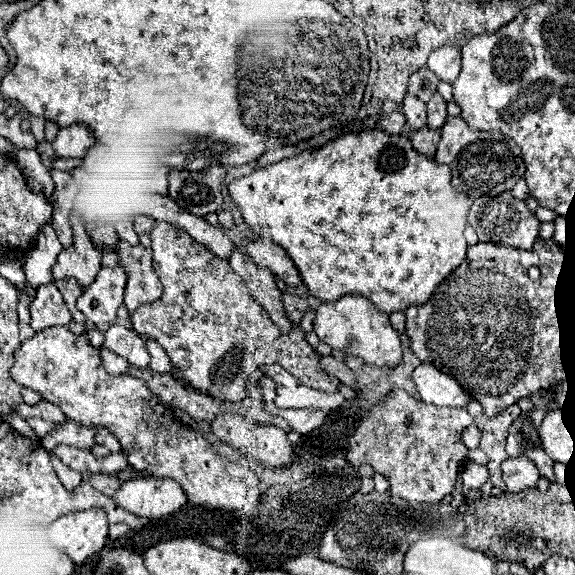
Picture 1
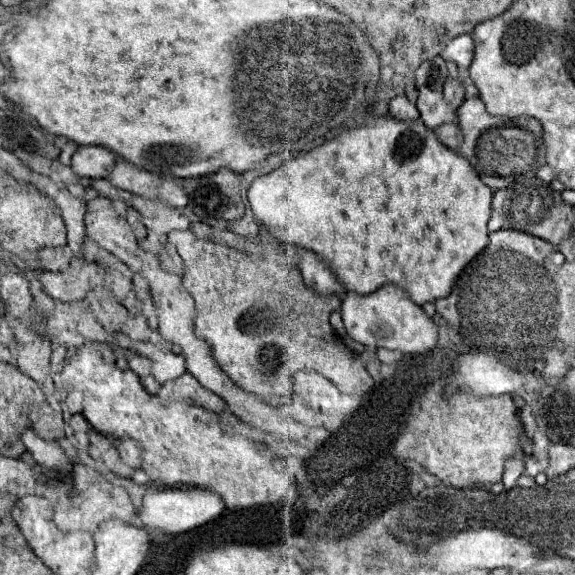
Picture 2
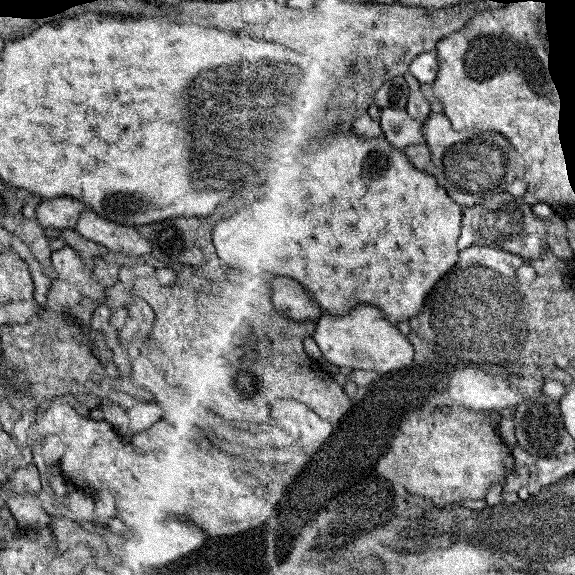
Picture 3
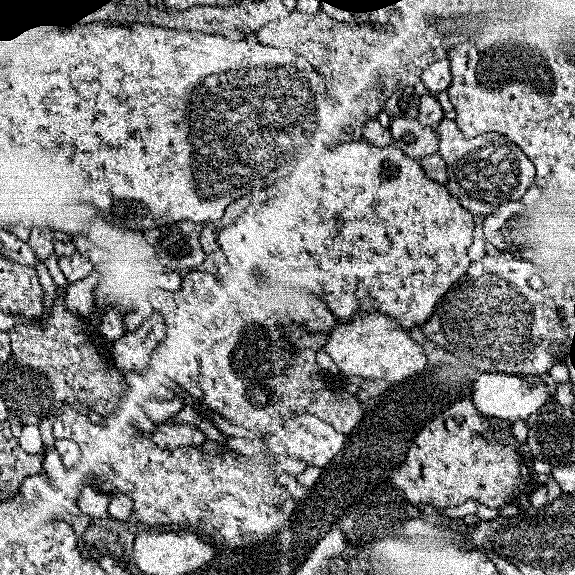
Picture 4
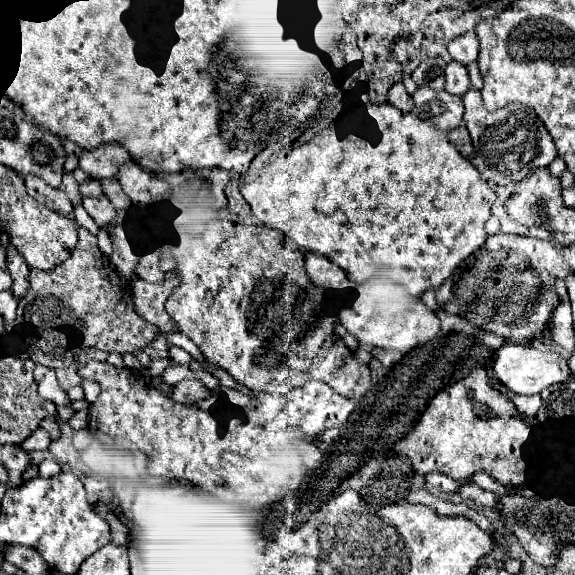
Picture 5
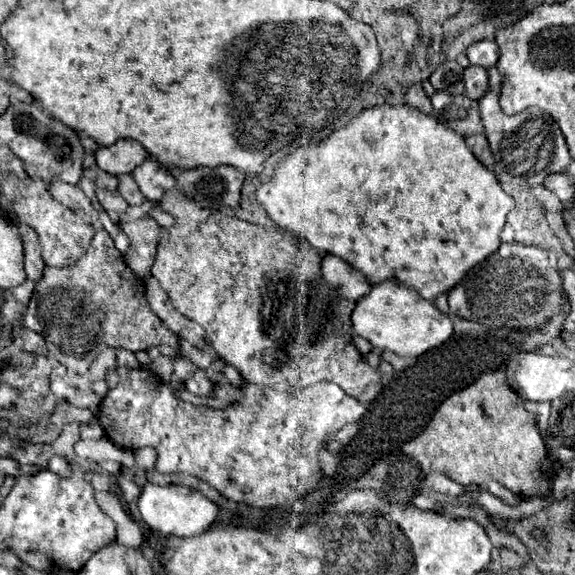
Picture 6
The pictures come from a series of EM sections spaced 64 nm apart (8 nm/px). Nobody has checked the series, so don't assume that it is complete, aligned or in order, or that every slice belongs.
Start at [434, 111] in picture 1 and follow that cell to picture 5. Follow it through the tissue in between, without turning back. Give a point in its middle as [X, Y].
[458, 81]

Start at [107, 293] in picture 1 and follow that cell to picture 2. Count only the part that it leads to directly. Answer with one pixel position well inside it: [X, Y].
[137, 328]

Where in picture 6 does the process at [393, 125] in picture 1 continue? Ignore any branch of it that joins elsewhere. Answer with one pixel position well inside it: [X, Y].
[415, 97]

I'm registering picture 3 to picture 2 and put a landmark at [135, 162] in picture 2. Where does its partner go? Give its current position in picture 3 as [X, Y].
[98, 211]

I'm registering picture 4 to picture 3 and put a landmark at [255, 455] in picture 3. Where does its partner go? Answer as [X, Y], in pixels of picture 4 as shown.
[268, 466]

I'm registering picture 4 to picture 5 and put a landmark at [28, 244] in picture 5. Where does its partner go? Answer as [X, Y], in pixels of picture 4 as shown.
[4, 304]

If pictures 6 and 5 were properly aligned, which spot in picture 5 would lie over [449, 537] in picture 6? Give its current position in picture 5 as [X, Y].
[442, 532]

